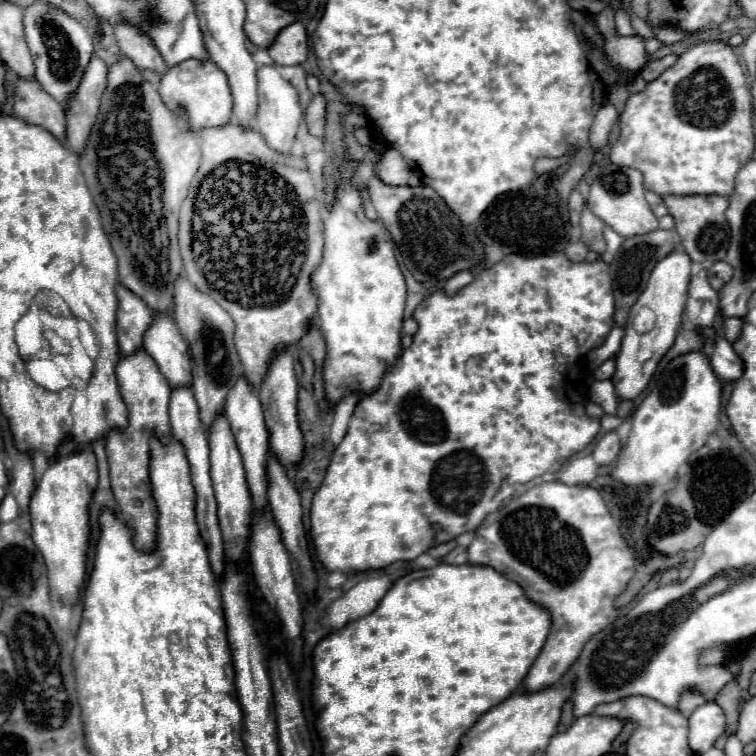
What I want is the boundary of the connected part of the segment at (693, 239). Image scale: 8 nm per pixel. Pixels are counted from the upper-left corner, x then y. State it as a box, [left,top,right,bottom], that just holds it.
[665,195,731,263]

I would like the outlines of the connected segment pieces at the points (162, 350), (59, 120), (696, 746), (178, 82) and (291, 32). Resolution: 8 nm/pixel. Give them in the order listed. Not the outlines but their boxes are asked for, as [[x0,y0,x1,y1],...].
[[143,315,191,389],[15,79,67,143],[689,701,725,755],[159,59,231,133],[267,23,307,65]]

